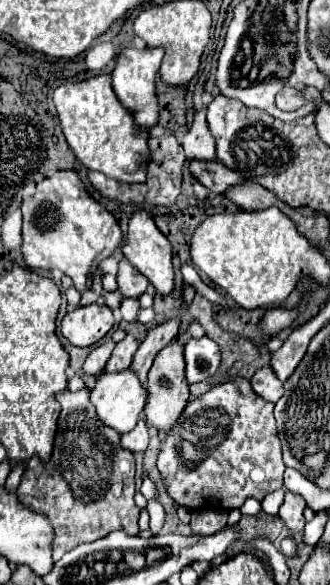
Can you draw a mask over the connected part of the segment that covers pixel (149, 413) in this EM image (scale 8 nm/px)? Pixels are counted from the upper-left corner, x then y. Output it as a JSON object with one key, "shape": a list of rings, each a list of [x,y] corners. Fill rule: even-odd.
{"shape":[[[174,340],[172,344],[164,346],[160,354],[154,358],[154,364],[148,372],[148,404],[144,410],[146,424],[152,428],[158,428],[160,432],[170,430],[174,420],[182,414],[186,402],[188,402],[188,380],[186,380],[186,362],[184,362],[184,344]]]}

